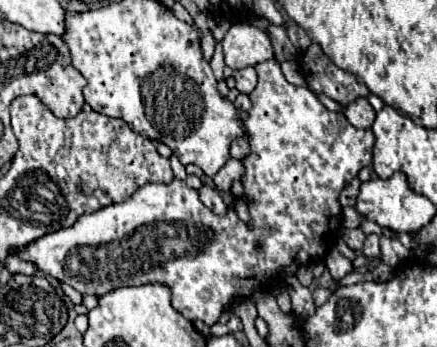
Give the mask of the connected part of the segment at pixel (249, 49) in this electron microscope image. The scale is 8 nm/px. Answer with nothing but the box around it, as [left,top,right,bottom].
[221,22,273,70]

